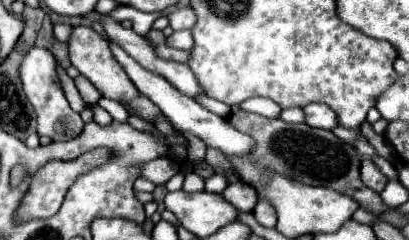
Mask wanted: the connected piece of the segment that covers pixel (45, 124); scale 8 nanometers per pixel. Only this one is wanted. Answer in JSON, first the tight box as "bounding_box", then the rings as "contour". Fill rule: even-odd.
{"bounding_box":[20,46,84,140],"contour":[[[34,46],[22,60],[20,78],[24,84],[24,92],[26,92],[30,104],[36,110],[36,116],[38,116],[38,134],[48,136],[52,140],[72,140],[72,138],[80,136],[84,122],[82,122],[80,114],[76,114],[68,106],[68,100],[66,100],[66,96],[60,88],[60,82],[58,82],[56,66],[58,66],[58,60],[54,58],[54,54],[48,48]]]}

